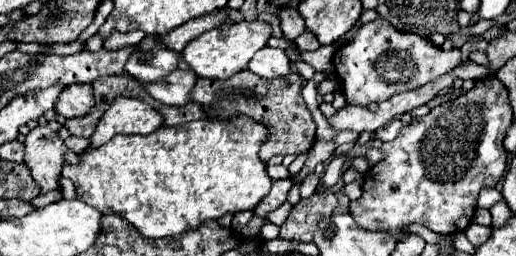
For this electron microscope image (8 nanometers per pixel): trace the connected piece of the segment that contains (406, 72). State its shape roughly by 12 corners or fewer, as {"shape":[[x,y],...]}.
{"shape":[[379,18],[333,68],[347,104],[417,90],[463,64]]}

